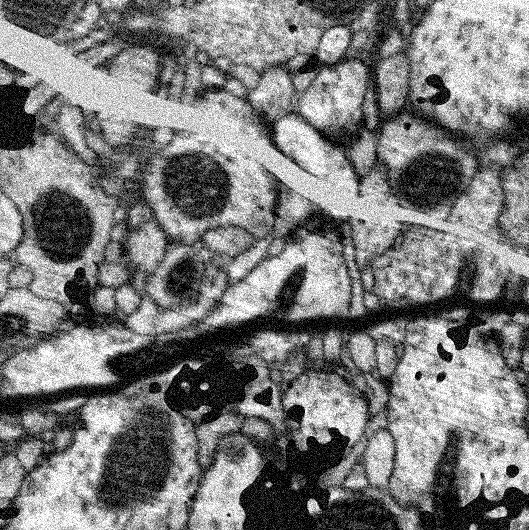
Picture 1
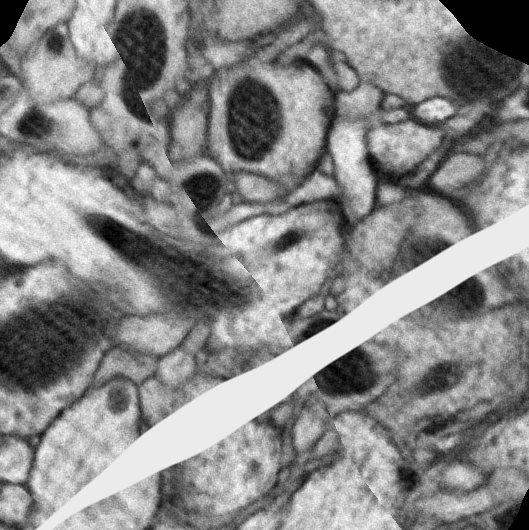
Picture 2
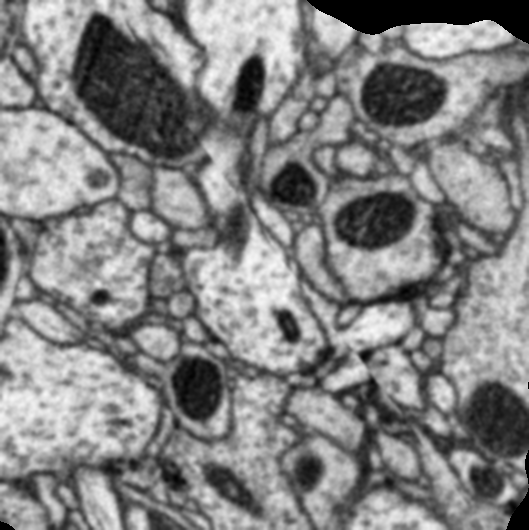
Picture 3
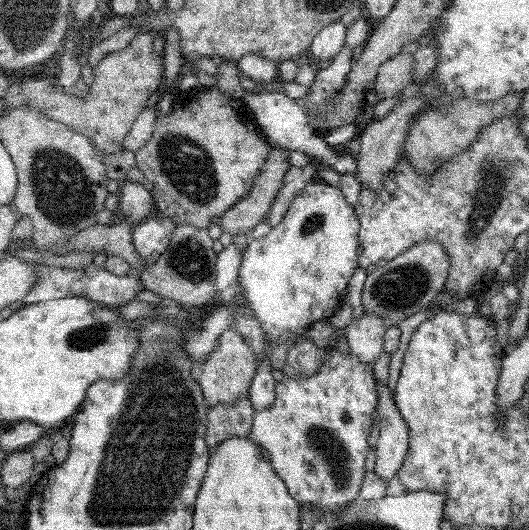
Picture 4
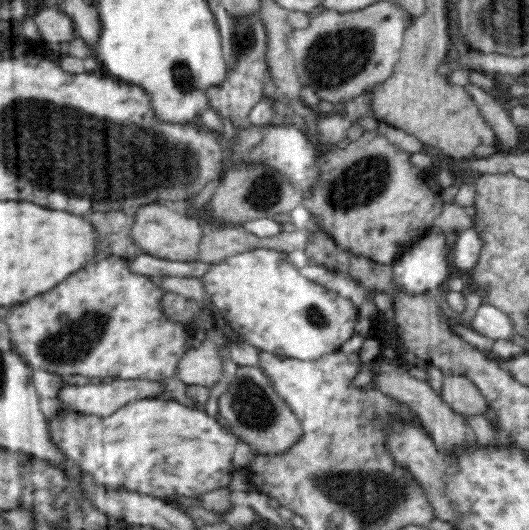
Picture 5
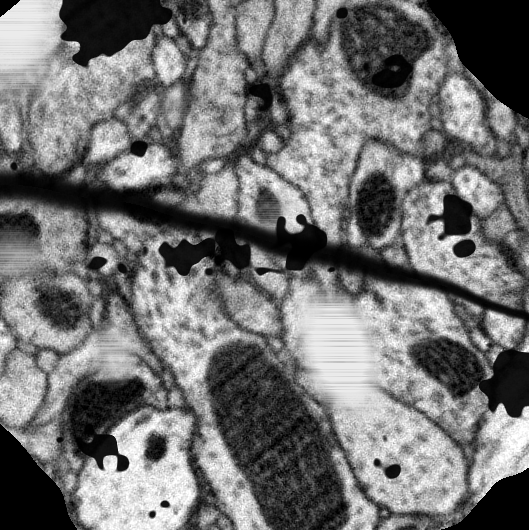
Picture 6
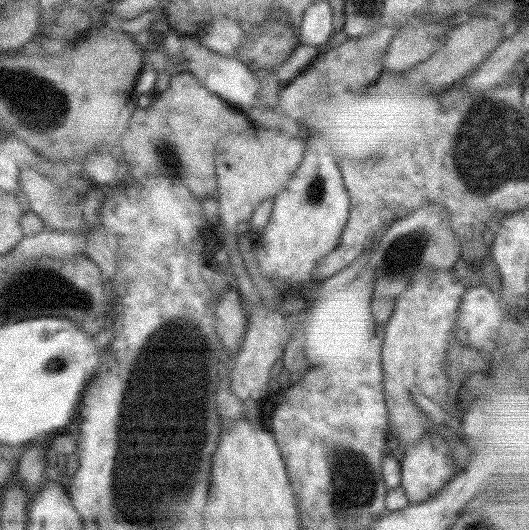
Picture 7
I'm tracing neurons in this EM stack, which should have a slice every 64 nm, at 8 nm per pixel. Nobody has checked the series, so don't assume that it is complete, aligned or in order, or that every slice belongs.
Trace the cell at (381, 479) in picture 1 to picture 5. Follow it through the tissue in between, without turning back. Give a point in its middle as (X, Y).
(97, 399)

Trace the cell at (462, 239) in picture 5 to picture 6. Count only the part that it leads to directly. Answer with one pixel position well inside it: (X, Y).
(109, 138)

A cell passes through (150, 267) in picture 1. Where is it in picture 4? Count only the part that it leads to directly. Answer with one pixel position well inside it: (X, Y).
(138, 202)

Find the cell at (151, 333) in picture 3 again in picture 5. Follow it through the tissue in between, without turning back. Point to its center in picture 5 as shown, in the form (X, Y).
(200, 366)

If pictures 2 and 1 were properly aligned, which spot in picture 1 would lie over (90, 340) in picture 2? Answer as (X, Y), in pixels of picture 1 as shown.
(176, 428)

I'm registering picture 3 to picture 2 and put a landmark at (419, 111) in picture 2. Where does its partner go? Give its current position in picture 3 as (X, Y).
(433, 378)

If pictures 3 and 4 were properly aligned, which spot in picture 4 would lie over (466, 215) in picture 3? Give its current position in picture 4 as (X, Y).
(152, 85)

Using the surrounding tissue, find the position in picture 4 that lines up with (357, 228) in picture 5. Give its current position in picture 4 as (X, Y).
(230, 171)

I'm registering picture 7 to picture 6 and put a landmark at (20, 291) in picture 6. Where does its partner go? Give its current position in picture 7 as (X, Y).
(21, 144)

